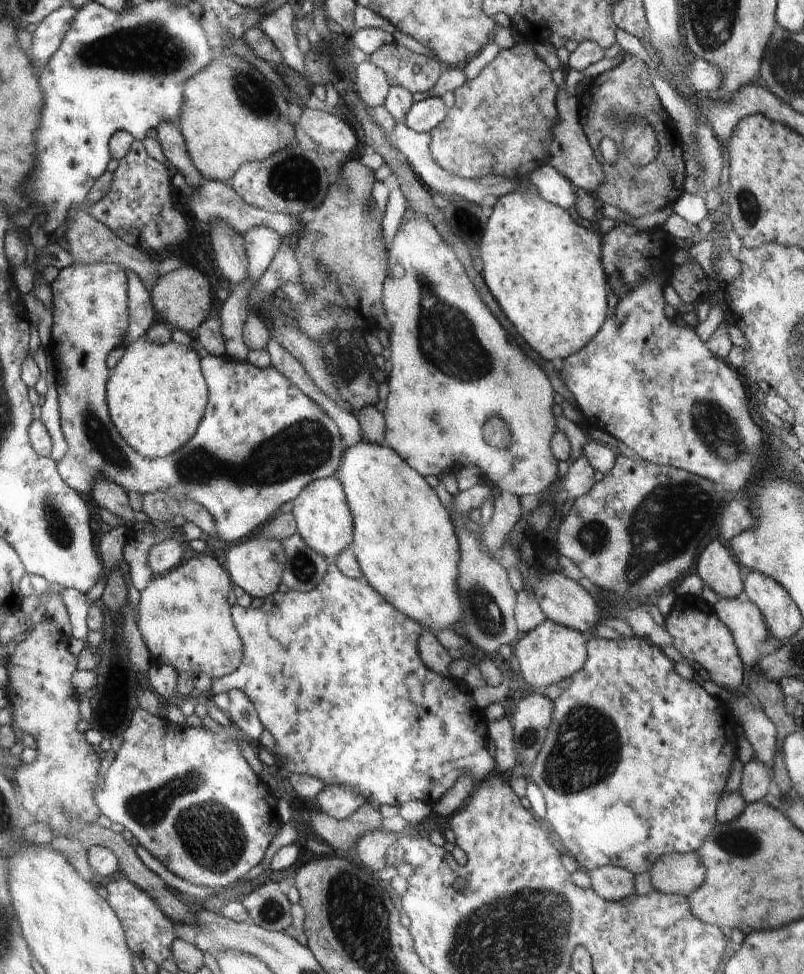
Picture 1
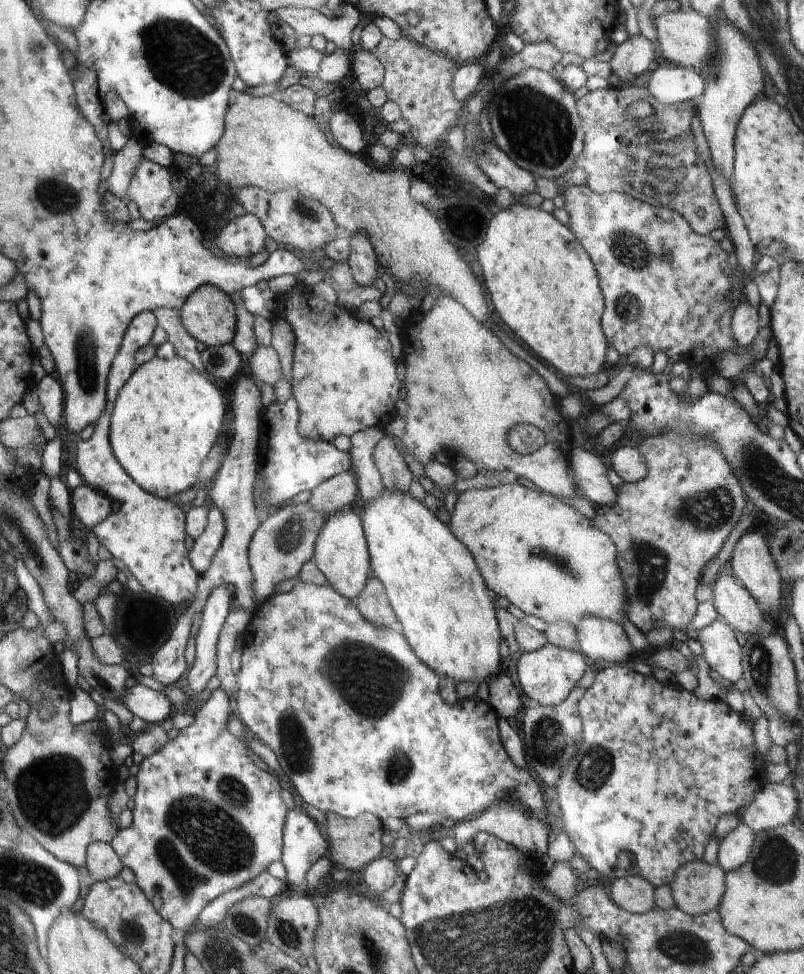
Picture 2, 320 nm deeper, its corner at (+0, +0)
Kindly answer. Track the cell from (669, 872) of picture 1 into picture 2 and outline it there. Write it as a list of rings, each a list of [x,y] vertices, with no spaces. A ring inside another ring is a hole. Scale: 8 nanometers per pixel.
[[[703,860],[688,862],[671,882],[676,908],[700,916],[718,910],[726,892],[726,872]]]

